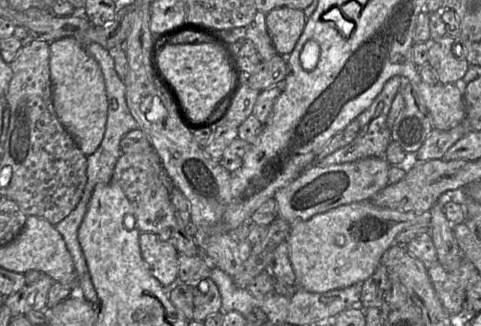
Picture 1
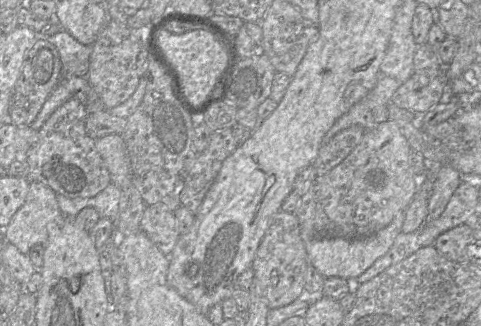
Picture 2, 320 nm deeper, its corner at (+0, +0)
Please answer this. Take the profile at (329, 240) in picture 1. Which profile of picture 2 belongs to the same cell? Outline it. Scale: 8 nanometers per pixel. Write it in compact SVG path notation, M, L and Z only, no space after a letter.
M401 211L389 225L366 237L317 236L314 239L308 239L308 242L305 242L308 264L313 265L325 278L337 276L356 280L390 250L397 235L402 232L404 220L405 211Z

